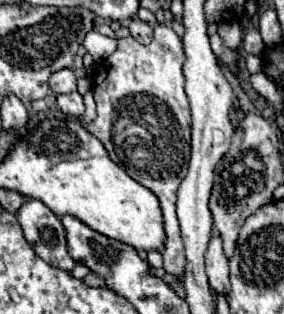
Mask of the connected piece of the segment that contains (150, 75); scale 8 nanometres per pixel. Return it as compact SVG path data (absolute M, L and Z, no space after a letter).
M156 25L150 45L142 45L134 37L118 39L118 49L96 69L94 99L98 115L86 127L102 141L116 165L122 165L132 179L160 199L166 229L164 269L180 281L186 257L176 219L176 191L190 161L190 107L184 93L182 63L182 41L166 25Z

